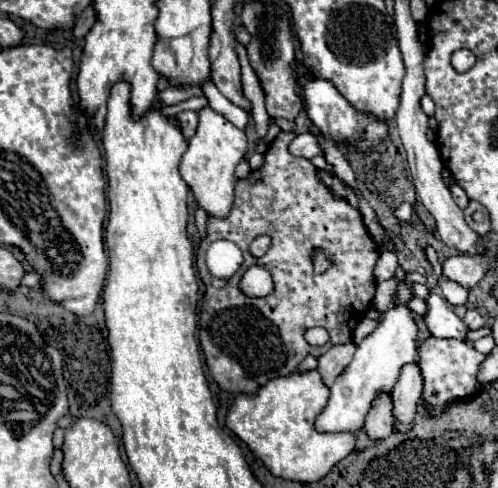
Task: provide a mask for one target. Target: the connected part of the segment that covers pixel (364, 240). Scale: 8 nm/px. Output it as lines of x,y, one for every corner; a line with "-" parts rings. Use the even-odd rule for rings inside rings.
279,133
277,139
269,145
265,153
265,165
257,171
253,171
247,179
239,179
235,185
235,203
231,213
225,219
211,217
207,221
207,241
197,253
197,269
207,285
203,311
199,319
199,339
201,349
205,353
205,363
209,367
209,375
217,381
217,385
235,395
255,395
269,379
275,377
287,377
295,371
295,367
301,363
303,357
313,355
319,357
325,351
329,351
333,345
343,345
353,341
353,329
361,319
361,313
367,313
371,307
371,299
375,297
375,263
379,259
379,247
371,239
361,213
355,211
345,199
337,199
329,193
329,189
317,179
317,169
303,157
293,157
287,151
289,141
295,137
295,133
-
269,235
271,245
263,257
253,257
249,253
249,245
255,237
-
217,239
233,241
239,249
243,249
243,265
241,269
227,281
223,289
215,289
209,281
209,271
205,265
205,247
-
313,247
329,249
333,267
327,269
321,275
315,275
313,265
309,261
309,251
-
261,265
273,275
275,291
267,297
249,299
237,289
237,283
247,267
-
309,327
325,327
331,335
329,343
323,347
313,347
307,341
303,341
303,333

